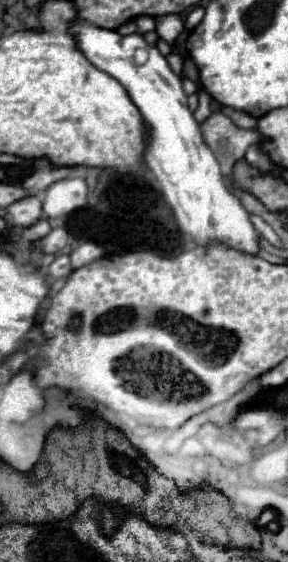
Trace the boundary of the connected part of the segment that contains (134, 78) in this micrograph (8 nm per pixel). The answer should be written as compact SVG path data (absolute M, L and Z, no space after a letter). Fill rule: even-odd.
M83 19L73 23L71 33L75 35L85 57L97 69L115 77L141 111L145 125L149 127L144 176L163 195L181 233L189 233L191 239L201 247L217 241L239 253L257 257L261 249L261 235L251 223L251 217L241 205L239 197L227 189L219 163L205 145L199 123L187 107L187 95L181 87L181 77L171 71L159 49L155 45L147 45L139 33L123 37L117 31L91 25ZM137 49L147 51L147 61L143 65L135 65Z

